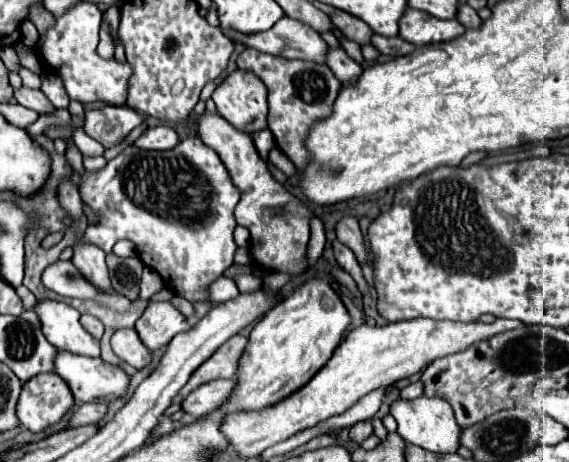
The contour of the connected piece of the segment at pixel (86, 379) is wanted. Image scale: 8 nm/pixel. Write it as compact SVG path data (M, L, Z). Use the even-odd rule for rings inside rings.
M60 352L58 358L54 360L54 366L56 366L54 372L68 382L74 398L82 400L82 402L112 404L114 400L126 396L126 390L130 384L130 376L120 366L108 364L102 358L88 358L88 356L76 356L76 354Z

